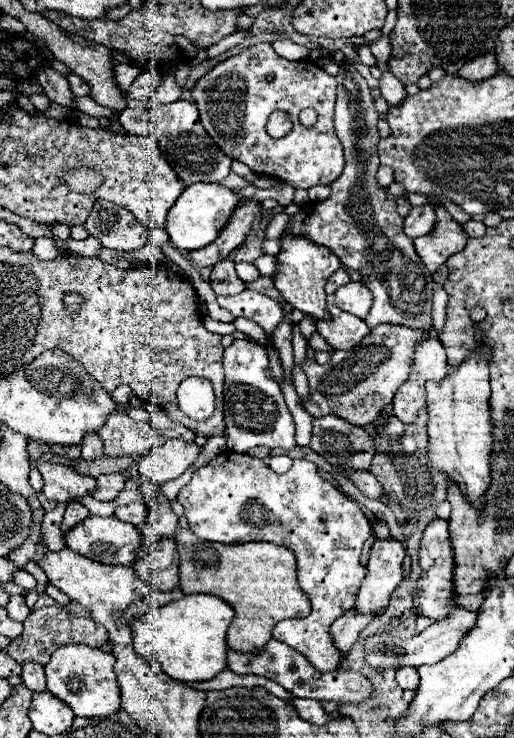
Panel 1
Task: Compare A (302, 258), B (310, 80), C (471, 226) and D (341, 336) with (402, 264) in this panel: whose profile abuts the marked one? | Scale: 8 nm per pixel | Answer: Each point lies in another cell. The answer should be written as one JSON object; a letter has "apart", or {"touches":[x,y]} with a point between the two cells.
{"A":{"touches":[318,244]},"B":{"touches":[335,131]},"C":"apart","D":{"touches":[366,324]}}

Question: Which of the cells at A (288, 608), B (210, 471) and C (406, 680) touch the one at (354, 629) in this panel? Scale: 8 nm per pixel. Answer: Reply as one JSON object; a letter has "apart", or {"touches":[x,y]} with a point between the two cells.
{"A":"apart","B":{"touches":[330,635]},"C":"apart"}

